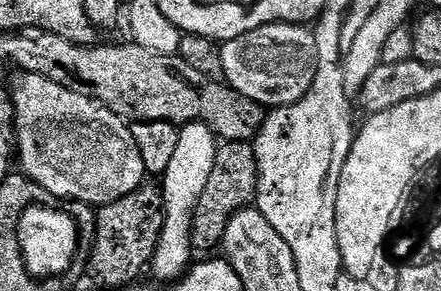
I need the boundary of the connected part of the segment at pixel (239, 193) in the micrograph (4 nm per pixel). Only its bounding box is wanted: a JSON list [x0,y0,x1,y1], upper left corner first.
[191,142,257,253]

